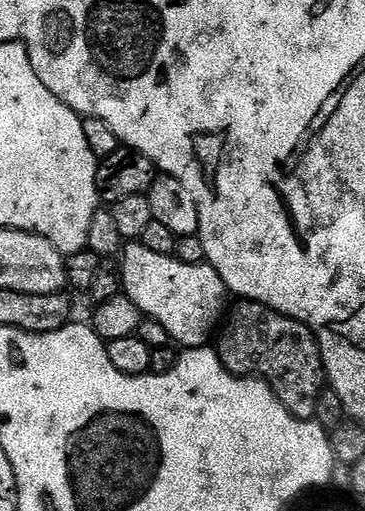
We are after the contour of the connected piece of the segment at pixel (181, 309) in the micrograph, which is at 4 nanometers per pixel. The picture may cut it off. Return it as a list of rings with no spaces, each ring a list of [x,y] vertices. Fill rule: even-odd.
[[[132,240],[122,250],[122,290],[138,304],[144,318],[153,318],[166,328],[169,339],[180,348],[204,348],[208,337],[221,325],[226,314],[222,276],[210,265],[182,264],[176,257],[158,256],[139,240]]]

